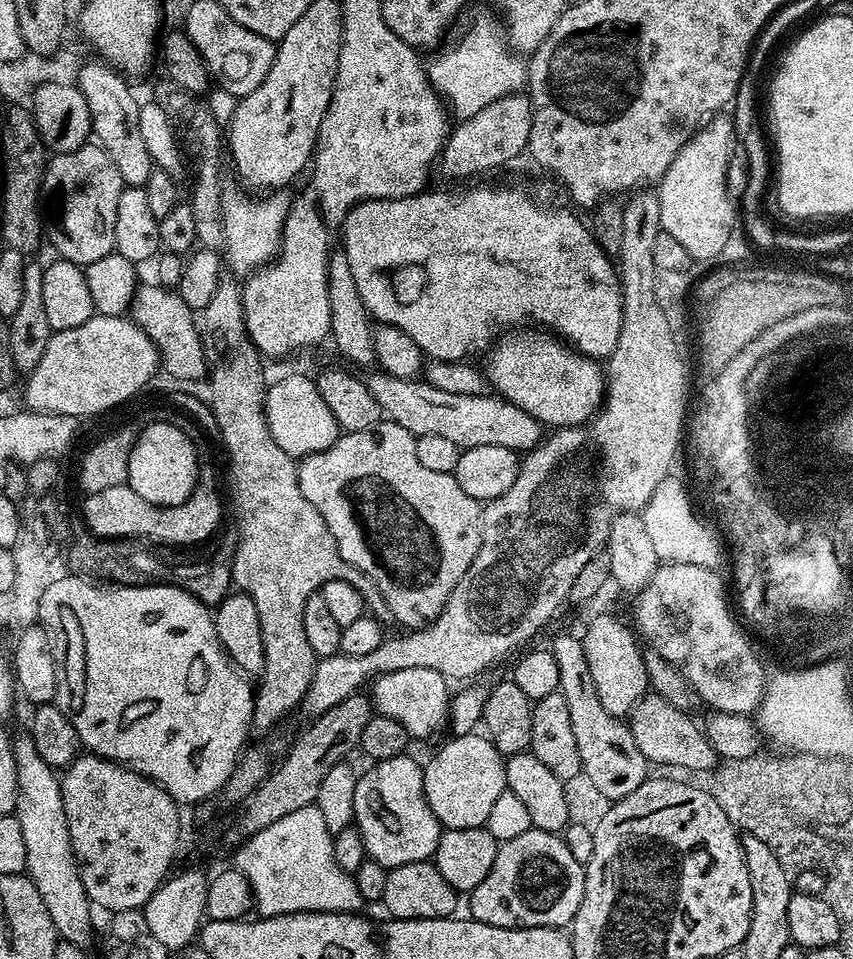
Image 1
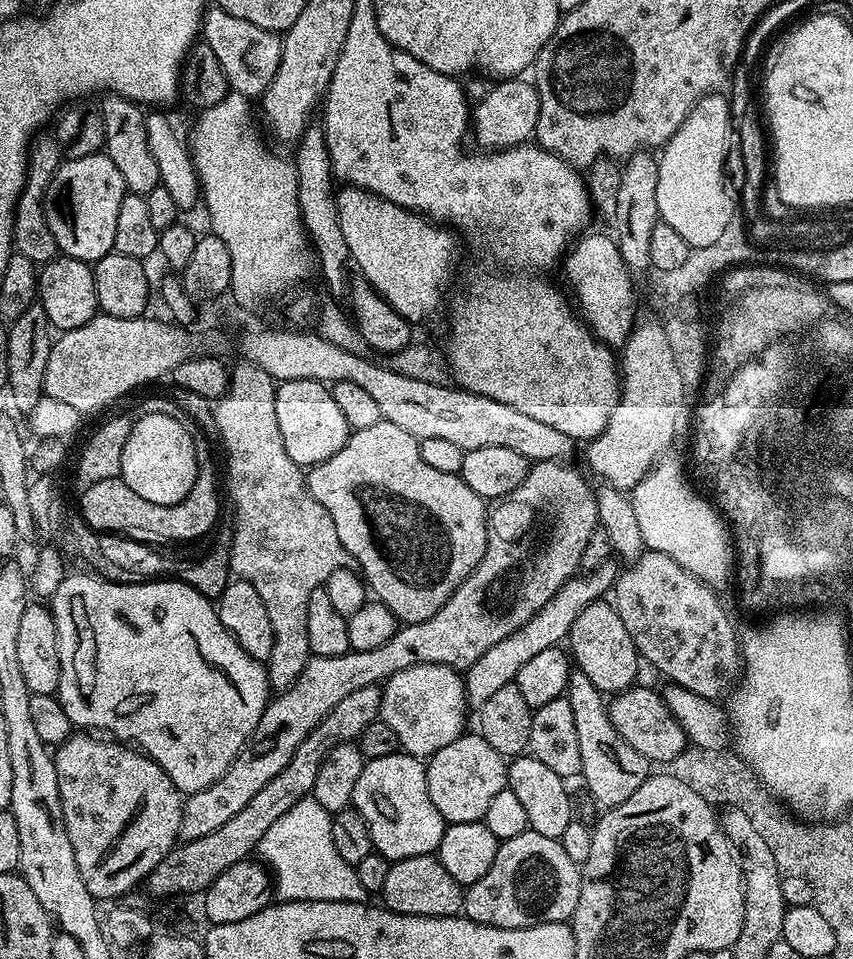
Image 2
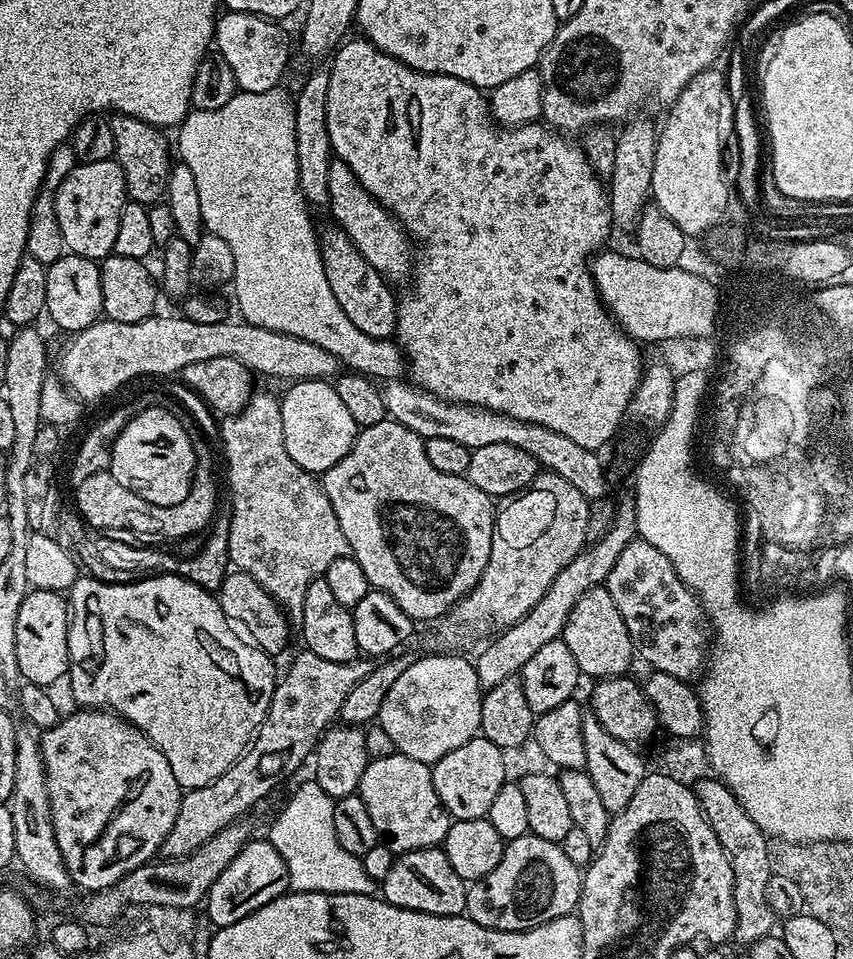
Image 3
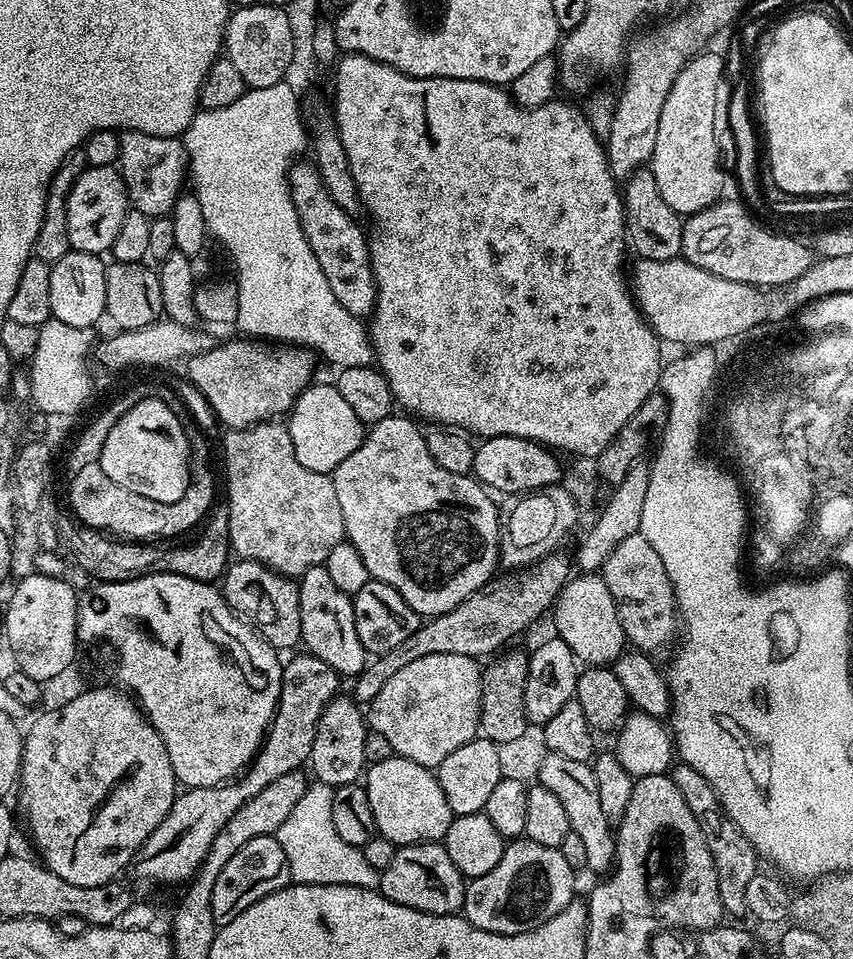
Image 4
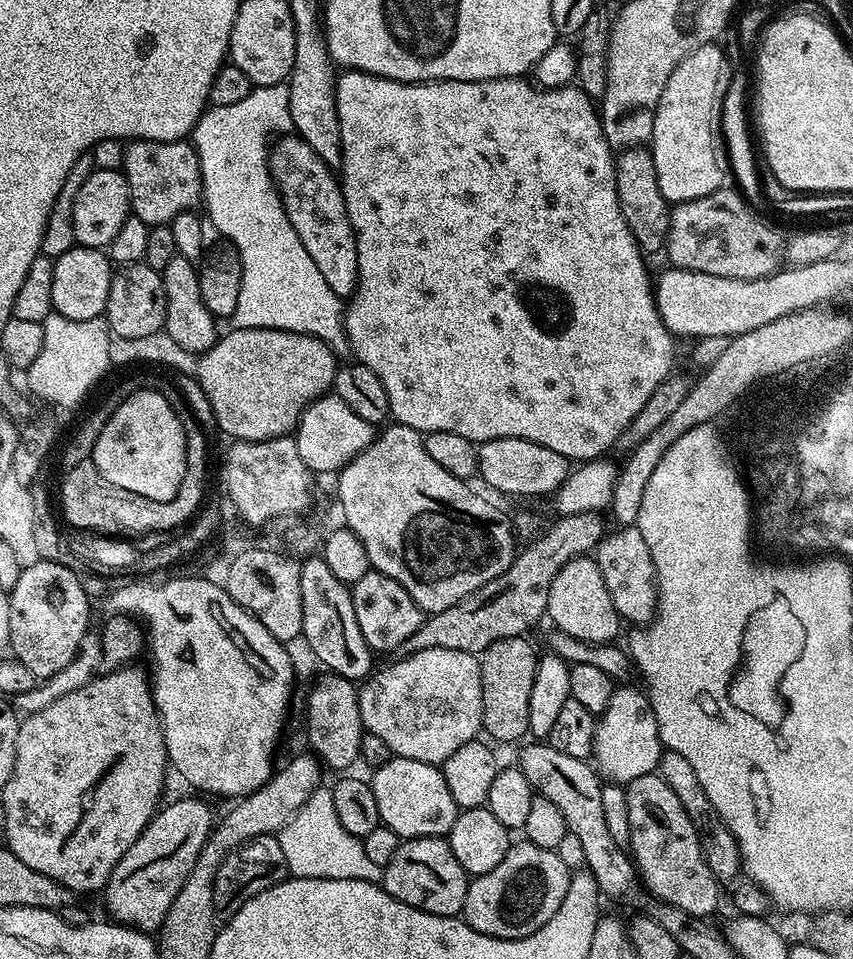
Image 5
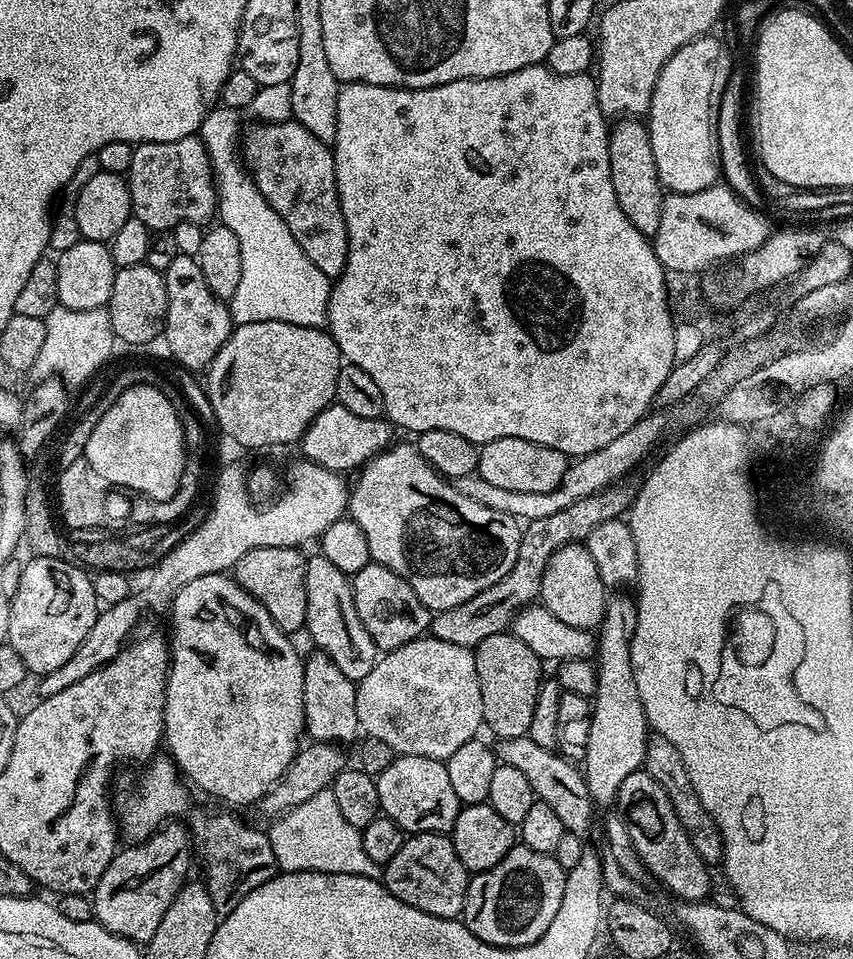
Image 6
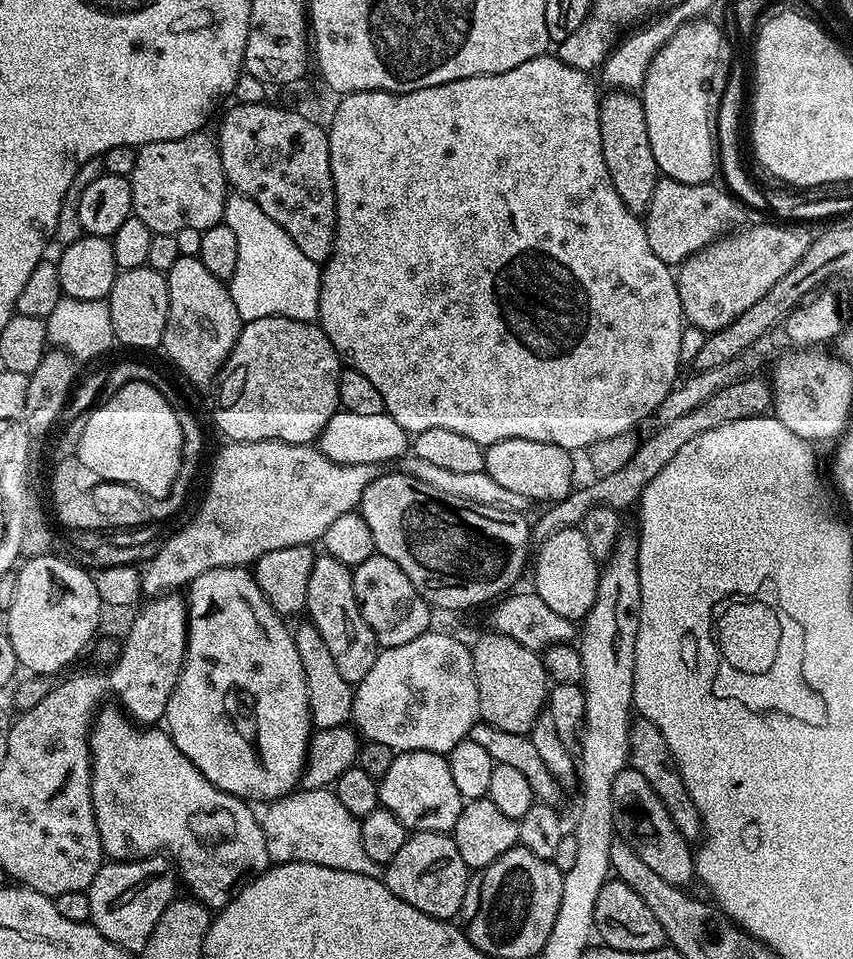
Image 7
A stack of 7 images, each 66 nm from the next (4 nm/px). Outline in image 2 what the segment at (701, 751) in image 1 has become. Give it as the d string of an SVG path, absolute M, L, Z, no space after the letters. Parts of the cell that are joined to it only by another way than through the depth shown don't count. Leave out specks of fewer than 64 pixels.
M633 686L625 692L615 693L606 704L608 717L614 724L614 730L618 730L618 734L622 734L622 738L626 738L626 742L630 742L630 746L642 754L642 758L653 765L663 766L685 752L690 741L679 721L667 708L663 695L652 688L640 687Z

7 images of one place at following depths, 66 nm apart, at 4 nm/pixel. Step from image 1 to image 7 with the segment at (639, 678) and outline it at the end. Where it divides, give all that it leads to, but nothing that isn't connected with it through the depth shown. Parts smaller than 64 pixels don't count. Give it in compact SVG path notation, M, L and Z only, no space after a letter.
M580 526L559 528L554 534L543 537L539 541L540 549L535 549L536 565L531 565L530 576L534 583L534 591L554 614L562 614L562 618L575 622L583 621L588 615L590 606L594 606L594 598L598 594L598 578L601 565L591 552L586 534Z

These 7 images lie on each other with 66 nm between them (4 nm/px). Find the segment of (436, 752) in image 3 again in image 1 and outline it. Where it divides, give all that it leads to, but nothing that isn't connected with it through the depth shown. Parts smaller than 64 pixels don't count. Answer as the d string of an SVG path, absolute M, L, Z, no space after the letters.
M394 670L390 674L382 674L371 681L370 699L375 711L386 718L394 718L394 722L402 722L402 726L407 730L409 737L413 741L424 740L427 736L432 736L440 727L448 724L448 710L450 707L450 681L448 677L438 674L438 670Z

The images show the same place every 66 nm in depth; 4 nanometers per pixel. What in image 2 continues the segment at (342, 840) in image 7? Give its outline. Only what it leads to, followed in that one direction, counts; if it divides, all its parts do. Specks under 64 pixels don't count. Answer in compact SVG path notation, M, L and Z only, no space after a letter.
M299 800L266 834L262 834L258 856L266 865L273 881L274 892L281 901L358 902L365 903L370 894L362 886L355 867L338 855L332 833L333 813L327 812L317 800Z

